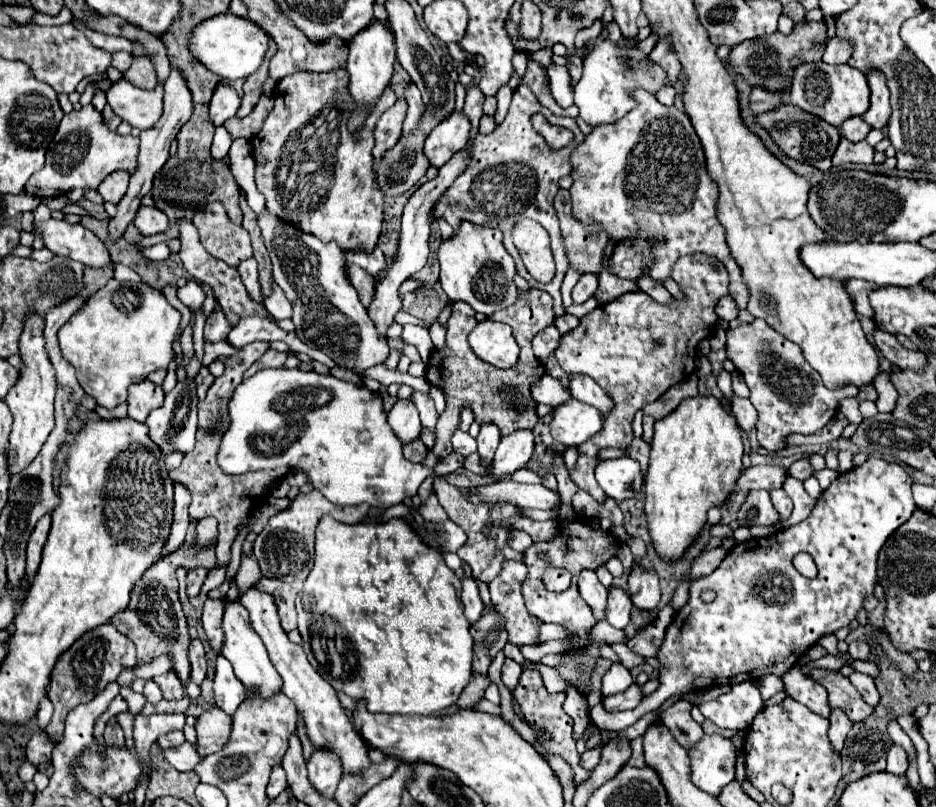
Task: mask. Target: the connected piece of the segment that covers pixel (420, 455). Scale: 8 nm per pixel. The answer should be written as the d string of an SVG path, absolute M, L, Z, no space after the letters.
M420 438L416 442L412 442L412 444L404 444L404 456L410 462L424 462L426 454L428 454L428 448L422 444Z

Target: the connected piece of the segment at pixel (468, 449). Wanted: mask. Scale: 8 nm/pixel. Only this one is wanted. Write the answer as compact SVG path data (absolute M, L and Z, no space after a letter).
M460 428L454 432L452 444L454 444L454 452L458 452L462 456L470 456L476 452L476 440L468 432L462 432Z

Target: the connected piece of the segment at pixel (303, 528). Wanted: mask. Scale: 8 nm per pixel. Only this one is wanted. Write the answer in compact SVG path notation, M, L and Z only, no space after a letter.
M312 490L308 494L298 494L286 510L278 512L276 516L272 516L268 520L268 524L264 526L264 530L258 534L258 538L254 542L254 556L260 564L262 576L282 578L286 582L306 580L306 576L310 574L310 570L314 566L314 532L316 532L318 520L324 514L328 514L334 520L340 520L344 524L358 524L358 522L366 520L368 508L370 508L368 504L340 508L316 490Z

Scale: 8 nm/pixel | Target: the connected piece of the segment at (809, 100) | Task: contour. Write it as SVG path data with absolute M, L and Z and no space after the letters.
M808 62L798 66L792 78L790 102L806 112L820 116L822 120L826 120L836 128L852 116L862 116L868 110L868 98L870 98L870 88L866 76L862 72L856 72L848 64L830 66L824 62Z

